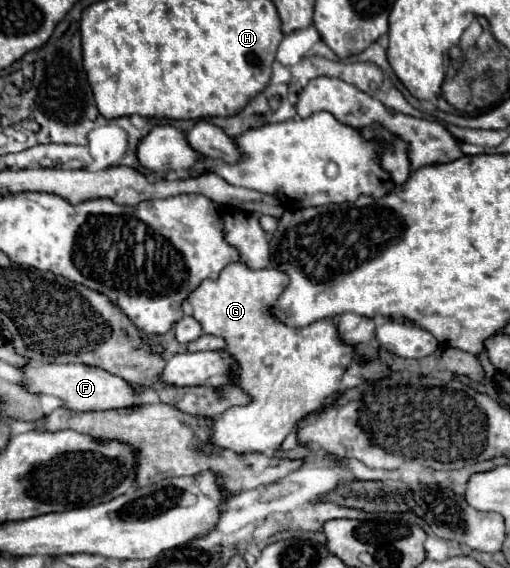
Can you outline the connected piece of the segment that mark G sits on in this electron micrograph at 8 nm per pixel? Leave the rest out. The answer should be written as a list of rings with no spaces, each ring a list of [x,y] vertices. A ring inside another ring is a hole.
[[[233,262],[233,264],[229,264],[229,266],[225,266],[225,268],[221,270],[221,274],[219,274],[217,280],[203,280],[203,282],[187,296],[187,302],[189,302],[191,308],[193,308],[193,314],[191,314],[191,316],[201,324],[203,332],[205,332],[205,334],[211,334],[211,336],[219,336],[219,338],[225,340],[225,350],[227,350],[227,352],[235,358],[235,362],[237,362],[237,370],[235,370],[235,374],[233,374],[233,378],[231,378],[231,384],[237,386],[237,388],[241,388],[241,390],[249,396],[249,404],[227,408],[221,416],[213,418],[213,424],[211,424],[211,444],[217,446],[217,448],[229,448],[231,452],[237,452],[237,454],[253,454],[253,452],[265,454],[267,450],[275,452],[275,450],[281,446],[281,442],[285,440],[285,436],[287,436],[289,432],[295,430],[297,420],[301,420],[305,414],[313,412],[313,410],[321,408],[321,404],[325,404],[327,398],[329,398],[333,392],[339,390],[339,386],[341,386],[341,374],[345,372],[345,368],[347,368],[349,362],[353,360],[353,348],[347,346],[347,344],[343,344],[343,342],[339,340],[337,326],[333,324],[333,320],[321,320],[321,322],[309,324],[309,326],[305,326],[305,328],[291,328],[291,326],[285,326],[285,324],[277,322],[277,320],[269,314],[271,304],[275,304],[275,300],[281,296],[281,292],[285,290],[287,284],[289,284],[289,278],[287,278],[285,272],[281,272],[281,270],[251,270],[251,268],[245,266],[243,262]]]

